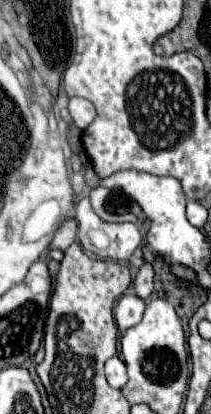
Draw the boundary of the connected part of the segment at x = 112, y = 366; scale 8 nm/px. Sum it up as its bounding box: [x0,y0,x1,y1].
[106,356,128,390]

